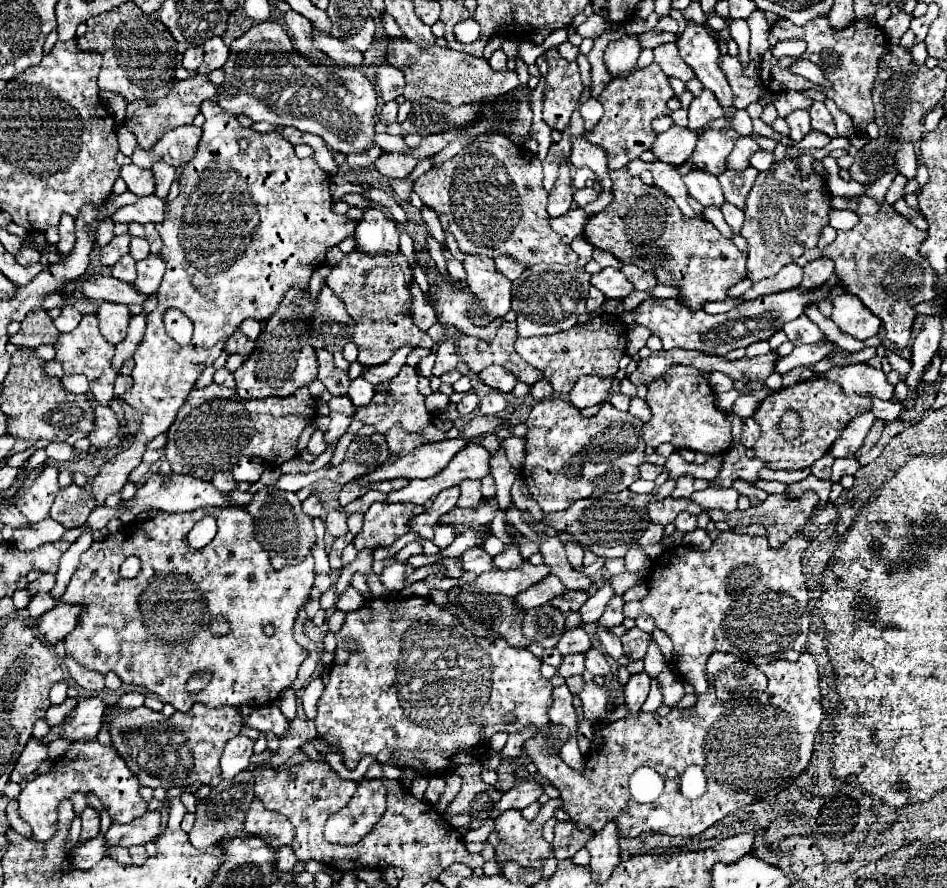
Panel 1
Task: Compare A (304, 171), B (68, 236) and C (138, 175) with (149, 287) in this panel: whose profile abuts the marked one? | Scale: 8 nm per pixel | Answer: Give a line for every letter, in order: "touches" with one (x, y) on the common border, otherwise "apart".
A: touches (164, 273)
B: apart
C: apart

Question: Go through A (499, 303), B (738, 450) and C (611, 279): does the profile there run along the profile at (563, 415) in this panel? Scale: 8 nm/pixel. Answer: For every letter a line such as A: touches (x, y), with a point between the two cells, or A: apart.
A: apart
B: apart
C: apart

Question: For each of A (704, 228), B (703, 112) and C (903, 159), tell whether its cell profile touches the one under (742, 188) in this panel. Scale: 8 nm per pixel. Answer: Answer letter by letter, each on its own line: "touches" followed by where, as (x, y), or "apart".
A: apart
B: apart
C: apart

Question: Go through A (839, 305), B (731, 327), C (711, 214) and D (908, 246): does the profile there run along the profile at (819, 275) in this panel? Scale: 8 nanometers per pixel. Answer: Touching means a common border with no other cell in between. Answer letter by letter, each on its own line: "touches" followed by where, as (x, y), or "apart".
A: apart
B: touches (817, 286)
C: apart
D: touches (831, 262)

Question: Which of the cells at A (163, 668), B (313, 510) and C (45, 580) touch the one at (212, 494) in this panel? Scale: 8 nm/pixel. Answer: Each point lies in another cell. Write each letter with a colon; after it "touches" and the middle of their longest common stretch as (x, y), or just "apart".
A: touches (195, 509)
B: apart
C: apart

